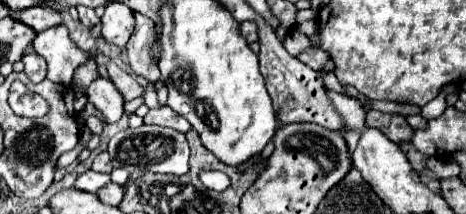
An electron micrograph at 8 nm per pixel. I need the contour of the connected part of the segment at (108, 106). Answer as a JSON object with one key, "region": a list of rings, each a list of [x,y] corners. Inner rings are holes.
{"region":[[[97,77],[89,85],[89,103],[93,103],[105,117],[105,125],[117,123],[123,115],[123,95],[107,77]]]}

